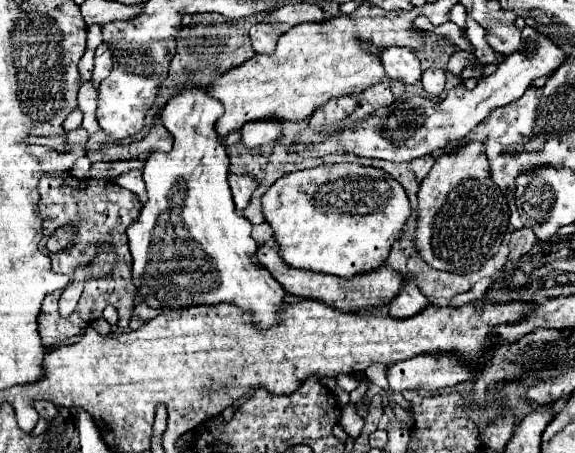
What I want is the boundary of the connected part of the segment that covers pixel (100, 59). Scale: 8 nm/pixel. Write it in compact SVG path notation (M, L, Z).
M99 45L97 51L95 51L95 69L93 69L93 75L91 75L91 83L95 87L99 87L99 83L109 75L111 67L113 67L111 51L107 51L107 47Z

